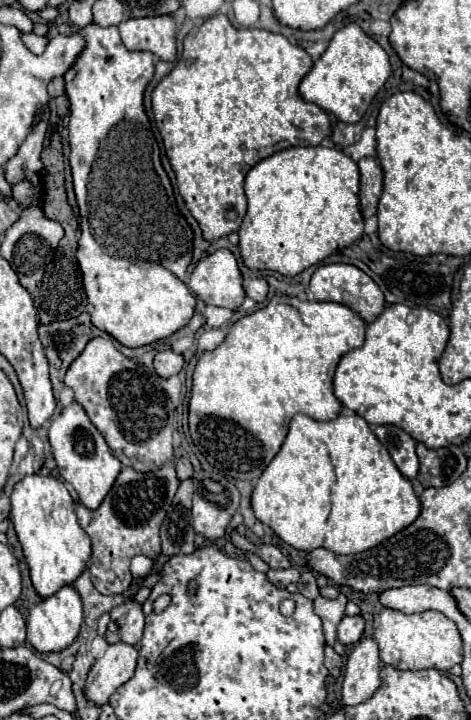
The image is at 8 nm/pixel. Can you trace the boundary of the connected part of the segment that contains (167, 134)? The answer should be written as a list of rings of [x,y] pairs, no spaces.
[[[216,14],[186,36],[184,52],[176,68],[154,88],[152,108],[166,156],[176,172],[178,190],[206,240],[226,236],[240,228],[246,216],[244,178],[252,166],[292,146],[318,146],[332,134],[328,114],[298,94],[300,78],[308,70],[312,70],[312,58],[282,34],[262,28],[234,28],[226,14]]]

